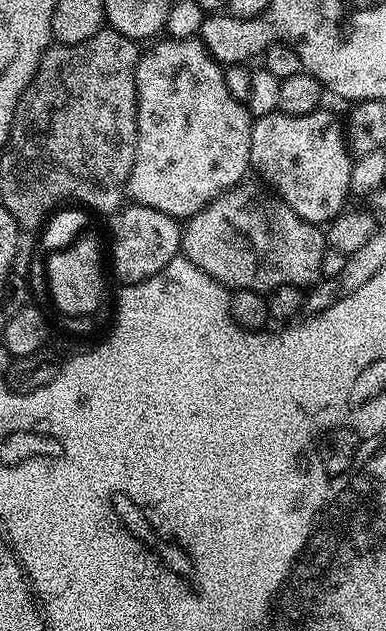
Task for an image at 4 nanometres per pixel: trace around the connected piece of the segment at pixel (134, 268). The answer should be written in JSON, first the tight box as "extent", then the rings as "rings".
{"extent":[110,203,182,285],"rings":[[[132,203],[121,208],[116,219],[116,230],[112,233],[112,253],[110,249],[110,269],[116,272],[120,283],[133,285],[158,275],[158,271],[162,271],[162,267],[166,267],[166,263],[170,263],[170,259],[181,252],[182,225],[177,218],[162,211],[154,211],[154,207]]]}

